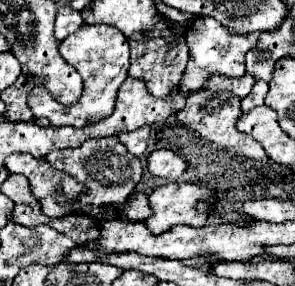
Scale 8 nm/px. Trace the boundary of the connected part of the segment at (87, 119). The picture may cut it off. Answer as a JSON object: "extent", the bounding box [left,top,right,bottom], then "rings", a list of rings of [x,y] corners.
{"extent":[28,23,130,127],"rings":[[[84,23],[80,31],[68,35],[60,43],[60,55],[82,75],[84,79],[84,91],[78,103],[74,105],[62,105],[58,103],[48,91],[34,89],[32,95],[28,97],[28,107],[32,109],[34,117],[48,119],[52,125],[74,125],[74,127],[84,127],[92,121],[98,121],[114,111],[114,101],[118,87],[124,83],[128,77],[128,67],[130,67],[130,51],[128,51],[128,39],[118,31],[116,27],[108,25],[88,25]]]}

